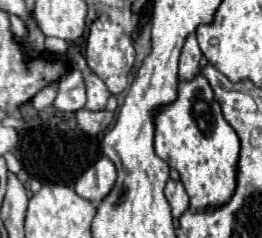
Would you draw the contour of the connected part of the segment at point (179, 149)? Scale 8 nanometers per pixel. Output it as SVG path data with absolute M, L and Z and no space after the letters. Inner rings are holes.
M203 75L179 83L179 97L157 113L155 153L171 169L177 169L181 183L191 197L189 209L193 213L201 209L213 209L213 205L225 205L225 201L233 197L233 185L237 185L239 137L223 119L213 89Z

